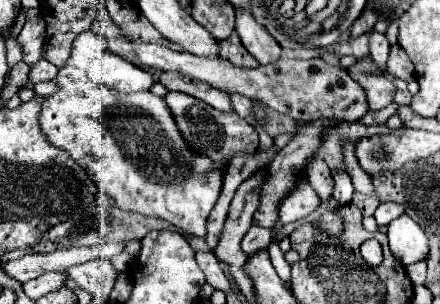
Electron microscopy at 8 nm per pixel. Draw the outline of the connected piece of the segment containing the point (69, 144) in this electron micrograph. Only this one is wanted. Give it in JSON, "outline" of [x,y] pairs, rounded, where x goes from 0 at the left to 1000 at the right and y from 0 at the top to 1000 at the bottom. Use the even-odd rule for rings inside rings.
{"outline":[[[207,99],[180,112],[166,138],[166,171],[152,197],[152,211],[130,243],[134,303],[102,322],[98,362],[89,375],[93,428],[102,434],[107,461],[161,507],[161,520],[198,559],[198,572],[220,605],[225,632],[252,645],[261,658],[261,678],[275,691],[320,697],[334,711],[361,711],[370,724],[384,724],[393,743],[411,750],[425,770],[466,776],[466,730],[489,678],[489,658],[498,651],[502,605],[507,605],[507,559],[502,546],[466,513],[434,507],[416,454],[407,447],[407,428],[393,401],[393,382],[375,342],[370,322],[343,309],[343,303],[307,303],[307,309],[280,309],[261,303],[243,283],[216,283],[198,276],[198,211],[216,184],[216,112]],[[320,382],[339,388],[339,474],[311,474],[325,447]]]}

